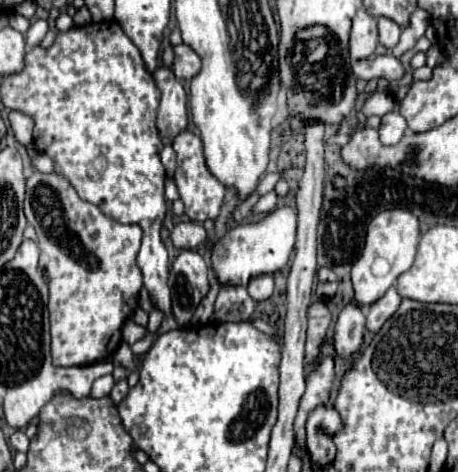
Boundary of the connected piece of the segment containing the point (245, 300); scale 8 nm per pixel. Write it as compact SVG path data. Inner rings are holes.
M225 284L219 290L213 318L217 322L241 322L241 320L249 320L253 310L255 310L255 302L247 294L245 286Z

